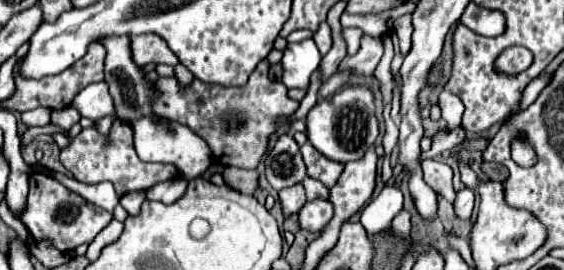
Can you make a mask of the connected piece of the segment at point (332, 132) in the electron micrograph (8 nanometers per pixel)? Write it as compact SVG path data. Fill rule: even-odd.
M368 84L346 86L332 96L320 98L306 116L308 142L330 160L342 164L358 160L378 138L378 120L374 110L374 94Z

